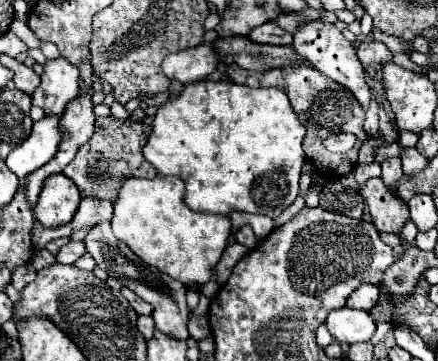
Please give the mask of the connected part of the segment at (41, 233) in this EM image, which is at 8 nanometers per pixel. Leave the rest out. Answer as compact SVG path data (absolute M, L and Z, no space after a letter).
M35 222L35 226L33 226L35 248L45 248L47 242L51 242L55 238L63 238L63 236L71 236L71 226L69 224L65 224L61 228L43 228L43 226L39 226L39 222Z

